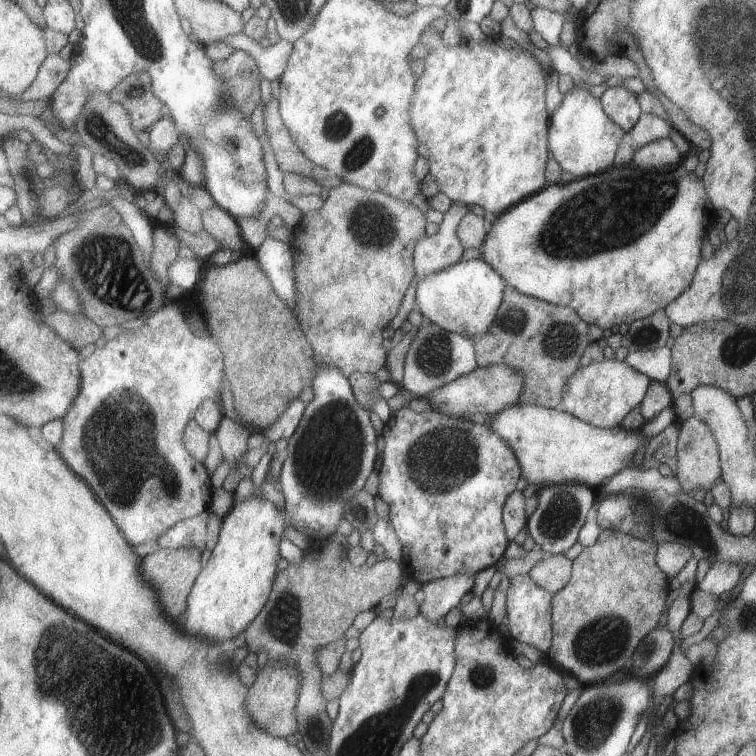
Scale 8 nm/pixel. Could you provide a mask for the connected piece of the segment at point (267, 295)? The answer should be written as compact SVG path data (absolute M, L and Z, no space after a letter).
M242 256L228 266L209 264L206 278L200 283L204 313L211 332L221 335L223 351L228 362L228 377L234 389L235 407L252 433L265 433L278 424L286 408L302 396L306 388L312 388L320 370L314 345L311 343L299 315L282 300L270 275L257 257Z

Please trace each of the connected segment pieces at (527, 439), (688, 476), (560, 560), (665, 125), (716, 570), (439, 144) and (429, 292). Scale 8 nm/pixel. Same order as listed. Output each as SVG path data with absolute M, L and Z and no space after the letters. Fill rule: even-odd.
M536 404L505 408L494 414L488 424L513 449L524 480L539 489L550 485L586 484L598 491L605 481L628 467L633 462L634 453L651 439L642 436L641 430L630 432L621 425L603 429L564 410Z
M692 416L682 424L677 442L677 460L678 472L675 477L685 493L691 493L694 490L710 491L712 484L720 478L721 462L718 442L710 426L702 422L700 418Z
M561 553L550 558L545 556L529 571L529 575L538 586L556 594L570 582L572 569L573 561Z
M642 113L628 133L628 143L635 151L654 140L670 138L671 124L654 113Z
M715 562L706 573L706 576L700 582L696 582L695 588L714 595L730 592L742 578L742 571L740 566L734 564L734 562Z
M429 25L422 36L421 43L430 47L430 54L425 60L424 76L418 79L418 96L414 98L414 128L418 128L418 138L422 140L422 157L430 160L431 174L439 183L439 188L451 200L451 202L464 202L464 204L478 204L484 210L492 214L500 215L512 208L515 204L522 202L525 198L539 193L549 183L545 177L547 161L550 156L549 150L549 123L550 114L546 106L547 86L546 78L542 74L540 64L524 50L518 52L506 50L501 44L498 44L498 36L487 37L484 42L474 42L473 40L463 39L457 46L450 46L444 36Z
M480 258L462 260L418 283L416 307L424 312L428 321L474 340L486 336L496 322L505 300L506 285L504 277L489 262Z

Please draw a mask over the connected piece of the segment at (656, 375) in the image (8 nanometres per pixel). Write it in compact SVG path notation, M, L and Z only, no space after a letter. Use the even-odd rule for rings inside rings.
M662 350L662 352L629 352L625 361L634 370L645 374L651 381L661 383L668 380L672 368L670 352L666 352L666 350Z

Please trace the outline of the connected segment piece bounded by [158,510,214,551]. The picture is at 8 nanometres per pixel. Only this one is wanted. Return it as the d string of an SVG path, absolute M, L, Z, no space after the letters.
M206 511L204 514L181 521L173 526L158 541L161 548L178 550L181 548L208 549L209 528L214 512Z

